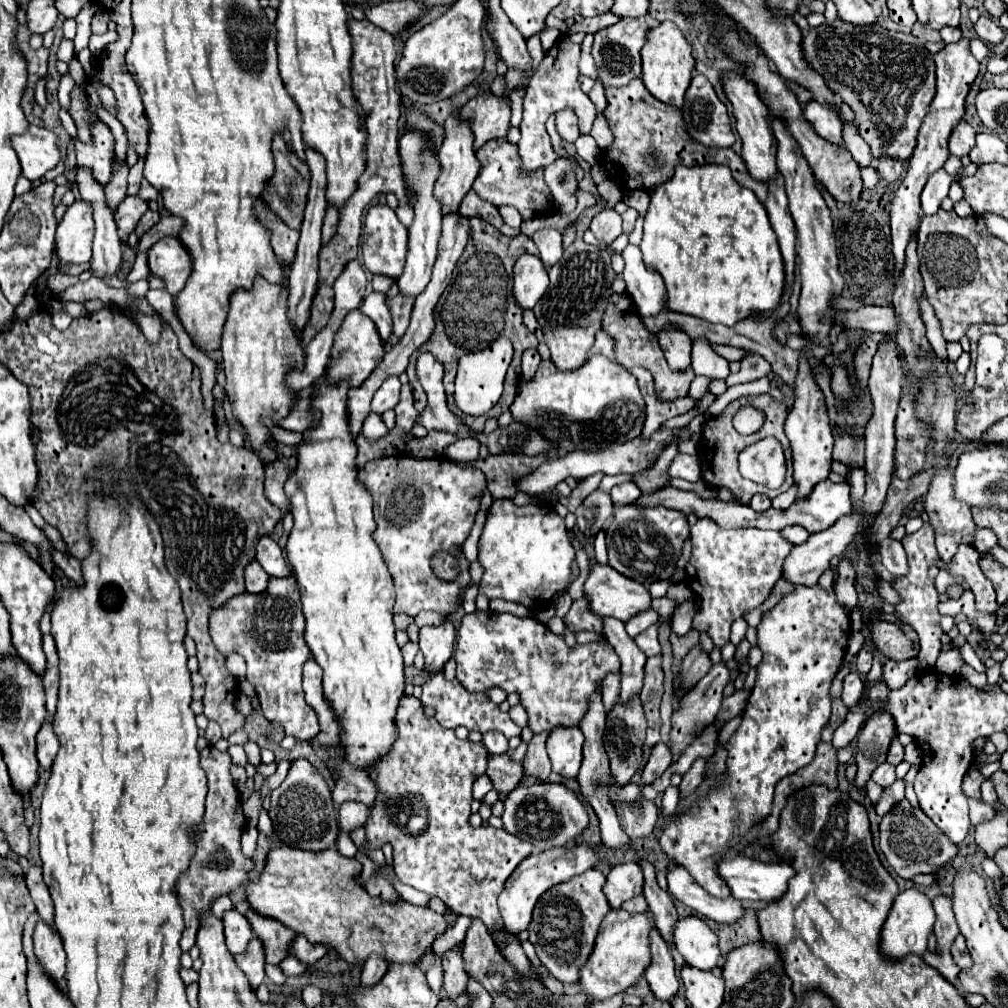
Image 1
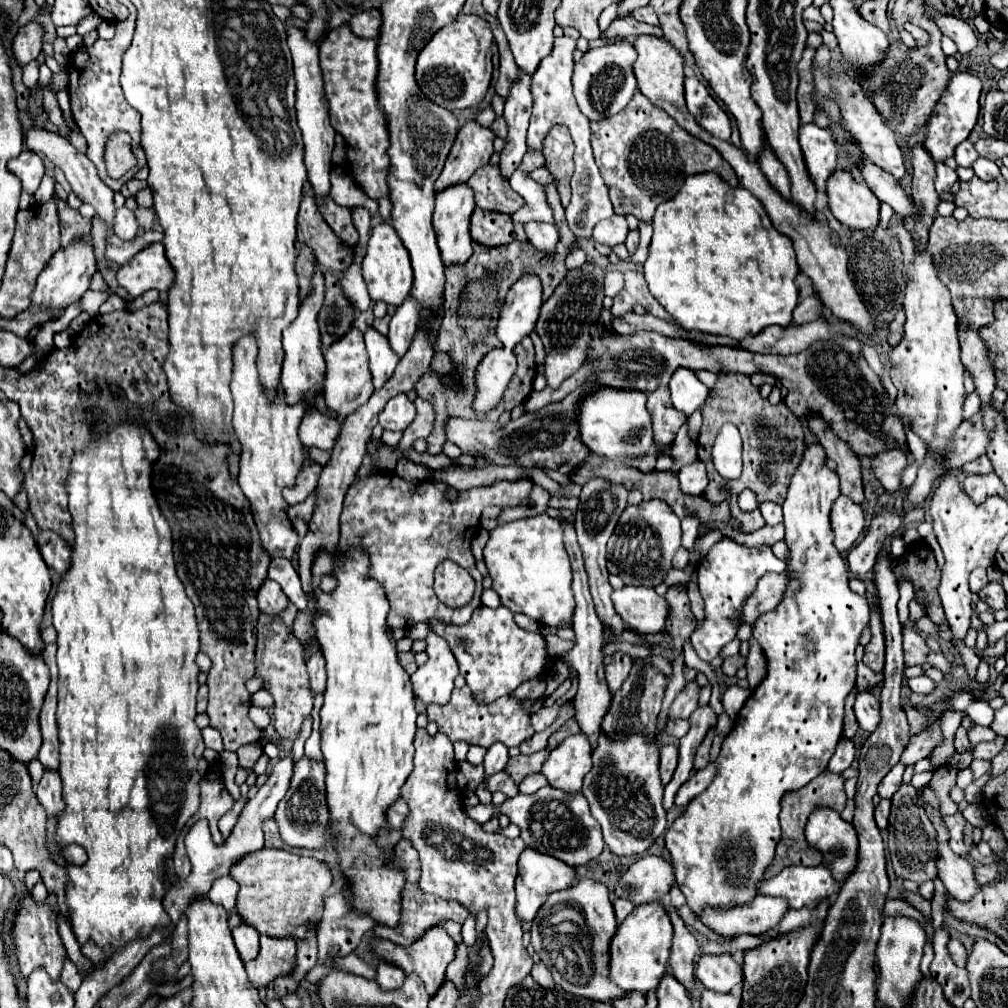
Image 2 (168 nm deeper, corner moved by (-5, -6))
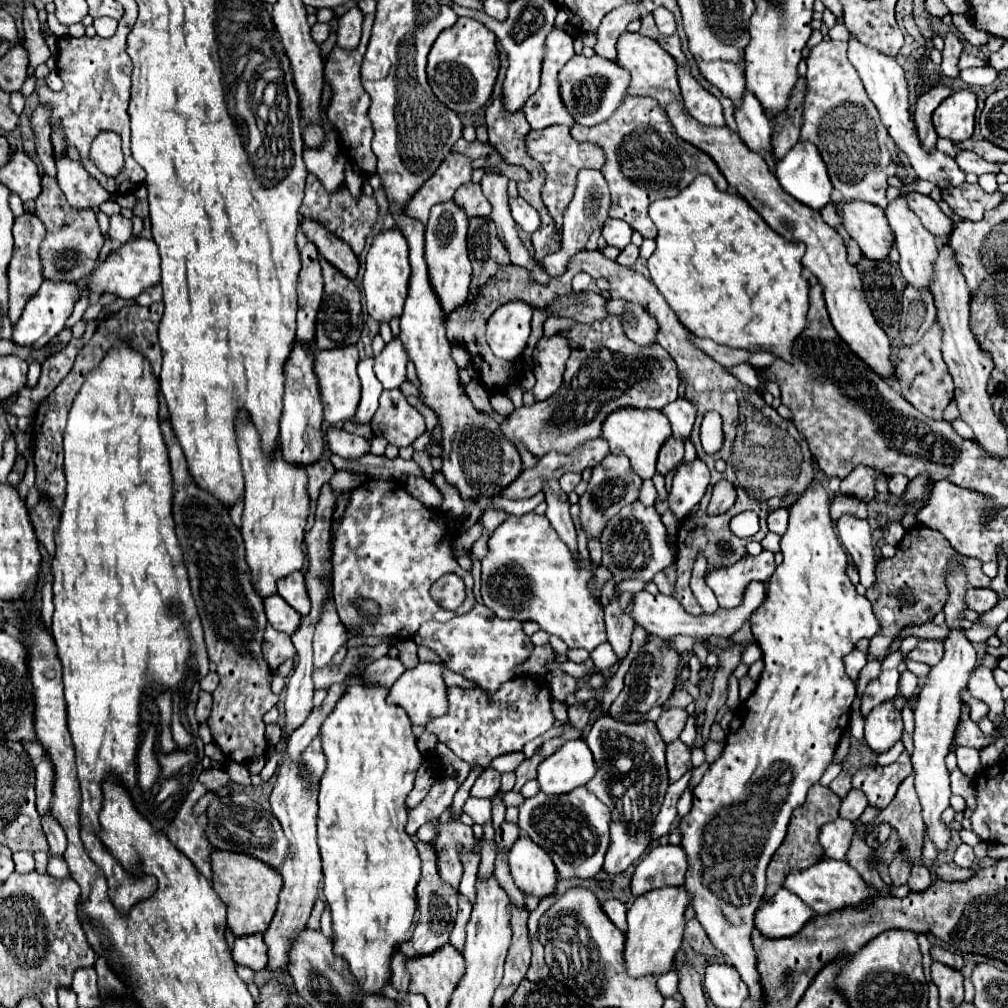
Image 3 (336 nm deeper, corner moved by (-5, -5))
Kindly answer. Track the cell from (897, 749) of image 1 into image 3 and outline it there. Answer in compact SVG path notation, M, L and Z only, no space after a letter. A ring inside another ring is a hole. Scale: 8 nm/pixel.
M964 702L964 710L960 714L960 726L956 728L956 742L954 742L954 746L970 746L970 748L982 750L984 746L988 746L988 744L992 744L996 740L996 734L994 734L994 738L986 738L980 732L978 724L974 724L970 720L968 712L970 712L970 706Z

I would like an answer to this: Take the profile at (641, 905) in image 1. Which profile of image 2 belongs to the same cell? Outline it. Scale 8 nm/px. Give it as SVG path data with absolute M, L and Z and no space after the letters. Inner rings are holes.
M614 897L612 899L612 905L614 905L614 913L616 913L616 921L618 925L626 919L626 915L634 909L634 905L628 901L628 899L620 899L620 897Z

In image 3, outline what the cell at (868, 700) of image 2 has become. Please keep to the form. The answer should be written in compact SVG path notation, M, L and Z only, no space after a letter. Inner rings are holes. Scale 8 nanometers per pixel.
M892 700L876 706L872 714L864 716L864 740L876 752L888 752L902 736L900 710Z

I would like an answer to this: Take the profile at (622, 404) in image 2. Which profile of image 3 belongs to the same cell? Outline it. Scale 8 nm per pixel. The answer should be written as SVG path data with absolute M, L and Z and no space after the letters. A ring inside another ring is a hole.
M630 406L624 410L616 410L612 414L608 414L608 420L604 420L602 424L602 438L608 440L610 444L610 452L612 454L620 454L626 456L632 464L632 468L636 470L636 474L646 480L652 478L656 472L656 458L658 458L658 450L660 446L666 442L666 438L670 436L670 422L666 418L666 414L662 410L632 410ZM644 440L644 442L642 442ZM644 444L644 452L636 446Z

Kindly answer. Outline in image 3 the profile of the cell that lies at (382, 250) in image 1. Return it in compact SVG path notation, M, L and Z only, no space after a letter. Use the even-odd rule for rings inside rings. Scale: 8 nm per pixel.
M392 228L374 236L374 242L366 254L366 270L364 270L364 294L366 294L366 310L378 322L388 322L392 316L400 316L408 292L410 264L408 264L408 244L400 230Z

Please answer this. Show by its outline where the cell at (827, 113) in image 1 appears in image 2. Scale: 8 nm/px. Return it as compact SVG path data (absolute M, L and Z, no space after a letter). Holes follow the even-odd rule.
M810 123L810 125L802 125L800 127L800 149L802 149L802 157L806 163L806 171L814 183L814 187L818 191L826 191L826 181L832 173L838 171L838 145L832 137L832 133L828 129L820 129L818 125Z

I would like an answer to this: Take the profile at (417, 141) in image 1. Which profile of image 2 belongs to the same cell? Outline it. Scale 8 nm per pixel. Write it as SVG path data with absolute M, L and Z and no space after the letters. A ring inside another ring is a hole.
M408 297L398 307L398 311L394 313L394 317L390 319L390 331L388 331L390 349L400 359L404 357L404 353L412 345L416 329L418 329L418 307L416 307L416 301L412 297Z

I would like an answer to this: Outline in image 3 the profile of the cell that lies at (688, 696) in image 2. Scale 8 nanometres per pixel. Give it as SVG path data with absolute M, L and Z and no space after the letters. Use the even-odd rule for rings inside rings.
M668 708L662 712L662 716L656 720L656 726L662 734L662 740L668 744L680 736L684 730L684 724L688 720L686 708Z

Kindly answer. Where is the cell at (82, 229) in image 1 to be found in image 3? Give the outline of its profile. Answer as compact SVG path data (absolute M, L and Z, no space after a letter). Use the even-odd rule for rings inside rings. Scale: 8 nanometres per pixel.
M44 280L40 290L32 296L32 300L28 300L28 306L24 308L24 314L20 316L20 320L14 324L12 340L22 344L22 346L28 346L28 348L46 346L64 328L78 298L80 298L80 288L76 282Z

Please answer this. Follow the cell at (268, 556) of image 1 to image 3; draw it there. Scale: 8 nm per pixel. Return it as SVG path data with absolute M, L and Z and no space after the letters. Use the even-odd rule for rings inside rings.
M296 572L296 574L288 574L288 578L280 578L278 582L278 594L300 614L308 614L310 612L310 600L304 588L304 574Z

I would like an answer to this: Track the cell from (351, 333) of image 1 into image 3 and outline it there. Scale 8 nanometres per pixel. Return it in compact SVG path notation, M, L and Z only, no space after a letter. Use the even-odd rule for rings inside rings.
M344 346L344 348L334 348L334 350L316 350L314 364L316 364L318 380L320 380L322 402L324 402L324 420L332 426L350 420L356 414L356 406L360 404L360 378L356 374L358 348Z

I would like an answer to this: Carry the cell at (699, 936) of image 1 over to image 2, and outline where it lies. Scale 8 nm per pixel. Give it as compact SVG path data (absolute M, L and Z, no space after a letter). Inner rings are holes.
M702 955L696 963L696 977L716 993L732 993L744 979L740 965L730 955Z

